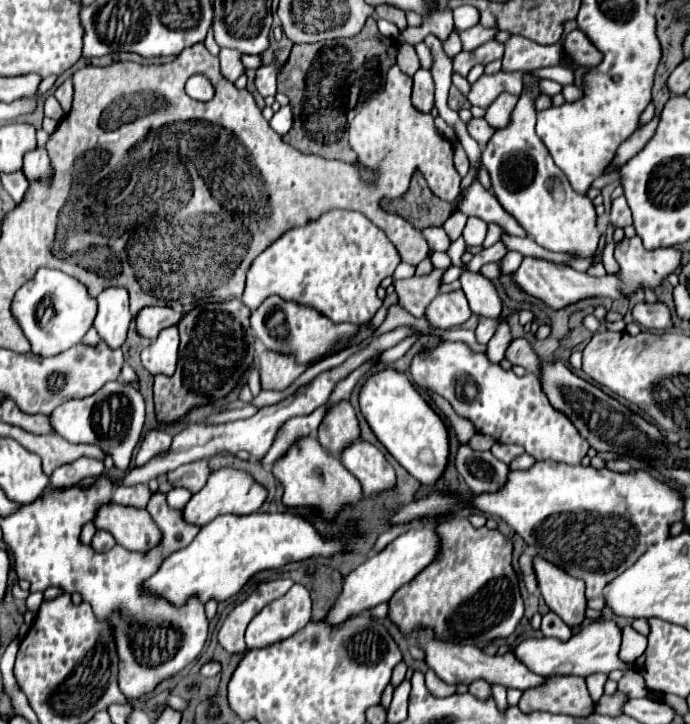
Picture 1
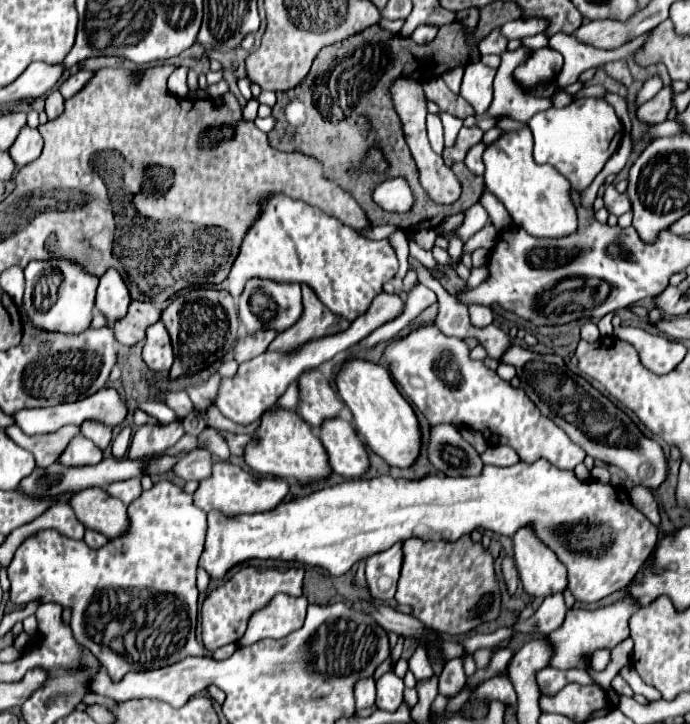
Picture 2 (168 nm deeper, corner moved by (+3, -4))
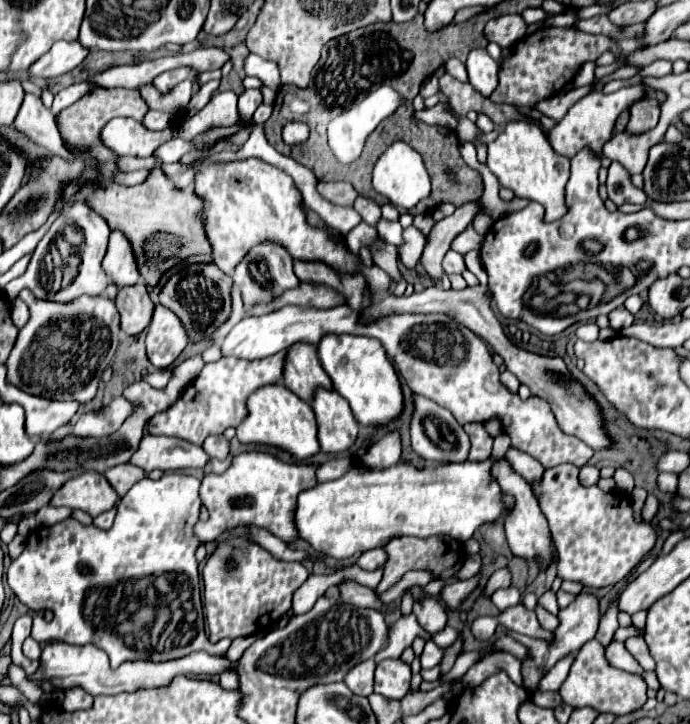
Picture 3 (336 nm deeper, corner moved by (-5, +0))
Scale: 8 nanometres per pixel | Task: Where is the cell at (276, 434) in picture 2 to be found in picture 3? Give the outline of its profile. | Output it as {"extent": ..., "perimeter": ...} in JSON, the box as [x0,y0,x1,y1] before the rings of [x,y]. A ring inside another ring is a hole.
{"extent":[237,383,321,459],"perimeter":[[[283,383],[265,385],[265,389],[257,389],[255,393],[251,393],[251,397],[247,399],[247,417],[237,425],[237,439],[241,443],[275,445],[287,449],[297,459],[307,459],[321,449],[311,405],[291,393],[291,389],[287,389]]]}

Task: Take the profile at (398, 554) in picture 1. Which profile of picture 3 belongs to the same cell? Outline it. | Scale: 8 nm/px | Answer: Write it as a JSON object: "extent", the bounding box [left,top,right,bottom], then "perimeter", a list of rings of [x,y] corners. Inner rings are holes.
{"extent":[355,549,385,571],"perimeter":[[[369,549],[367,553],[361,553],[361,557],[355,561],[361,569],[365,571],[373,571],[377,567],[383,567],[385,565],[385,551],[383,549]]]}

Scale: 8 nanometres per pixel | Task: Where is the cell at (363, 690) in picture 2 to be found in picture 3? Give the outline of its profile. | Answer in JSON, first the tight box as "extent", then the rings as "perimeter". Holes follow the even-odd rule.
{"extent":[343,659,375,697],"perimeter":[[[373,659],[361,661],[359,665],[355,665],[355,669],[351,669],[351,673],[347,673],[343,681],[355,695],[369,697],[373,693],[373,671],[375,671]]]}

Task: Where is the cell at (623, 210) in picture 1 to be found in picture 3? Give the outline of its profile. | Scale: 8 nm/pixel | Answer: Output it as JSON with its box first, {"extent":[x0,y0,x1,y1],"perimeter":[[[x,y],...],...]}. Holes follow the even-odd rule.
{"extent":[607,161,647,205],"perimeter":[[[617,161],[611,163],[611,167],[609,167],[607,193],[617,205],[621,205],[621,203],[639,203],[639,205],[643,205],[647,201],[647,195],[631,183],[631,173],[623,165],[619,165]]]}

